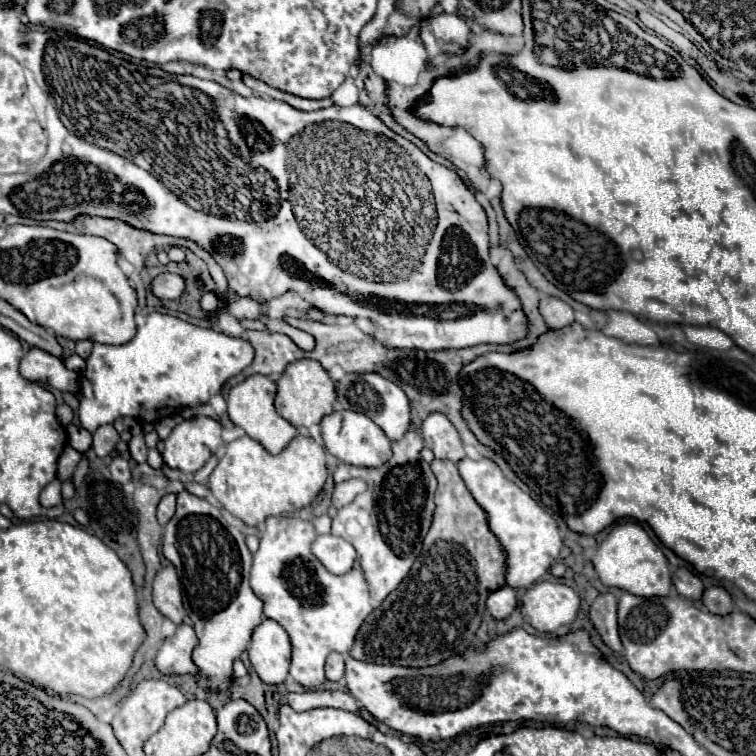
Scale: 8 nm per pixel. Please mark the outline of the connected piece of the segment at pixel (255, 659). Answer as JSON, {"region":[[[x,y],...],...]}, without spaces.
{"region":[[[270,618],[262,620],[262,624],[252,634],[248,654],[262,682],[266,684],[286,682],[292,660],[292,644],[286,630],[278,622]]]}

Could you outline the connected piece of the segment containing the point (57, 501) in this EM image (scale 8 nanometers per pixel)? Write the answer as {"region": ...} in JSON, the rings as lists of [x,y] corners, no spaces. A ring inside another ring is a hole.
{"region":[[[52,480],[40,494],[40,504],[44,508],[52,508],[52,506],[60,506],[62,504],[62,496],[60,496],[60,482]]]}

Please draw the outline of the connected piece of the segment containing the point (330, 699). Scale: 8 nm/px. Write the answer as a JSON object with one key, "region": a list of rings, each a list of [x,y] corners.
{"region":[[[306,690],[302,694],[288,694],[288,704],[296,712],[312,708],[342,708],[354,714],[362,714],[358,702],[348,692],[338,690]]]}

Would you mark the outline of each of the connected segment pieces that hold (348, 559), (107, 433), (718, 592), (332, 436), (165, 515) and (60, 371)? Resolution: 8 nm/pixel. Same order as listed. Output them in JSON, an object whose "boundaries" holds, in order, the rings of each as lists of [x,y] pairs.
{"boundaries":[[[[334,534],[318,536],[312,544],[312,554],[332,574],[346,574],[354,566],[354,560],[356,560],[354,546]]],[[[106,424],[106,426],[100,426],[100,428],[94,432],[94,444],[92,444],[92,448],[94,448],[94,452],[96,452],[100,458],[104,458],[104,456],[108,456],[108,454],[114,450],[114,446],[116,446],[118,440],[120,440],[120,436],[118,436],[118,432],[114,430],[114,426]]],[[[720,586],[708,588],[704,592],[704,596],[702,596],[702,602],[708,608],[708,612],[710,614],[716,614],[716,616],[728,616],[730,612],[734,612],[730,594],[724,588],[720,588]]],[[[352,410],[332,412],[330,416],[324,416],[320,426],[322,426],[322,438],[324,438],[324,444],[326,444],[326,450],[346,464],[362,466],[362,468],[380,468],[380,464],[386,464],[392,456],[390,440],[364,414],[358,414],[358,412],[352,412]]],[[[176,494],[164,496],[158,504],[158,522],[164,526],[174,516],[174,510],[176,510]]],[[[32,348],[20,362],[20,374],[26,380],[48,384],[56,390],[78,390],[80,376],[76,372],[70,372],[62,360],[46,354],[40,348]]]]}

